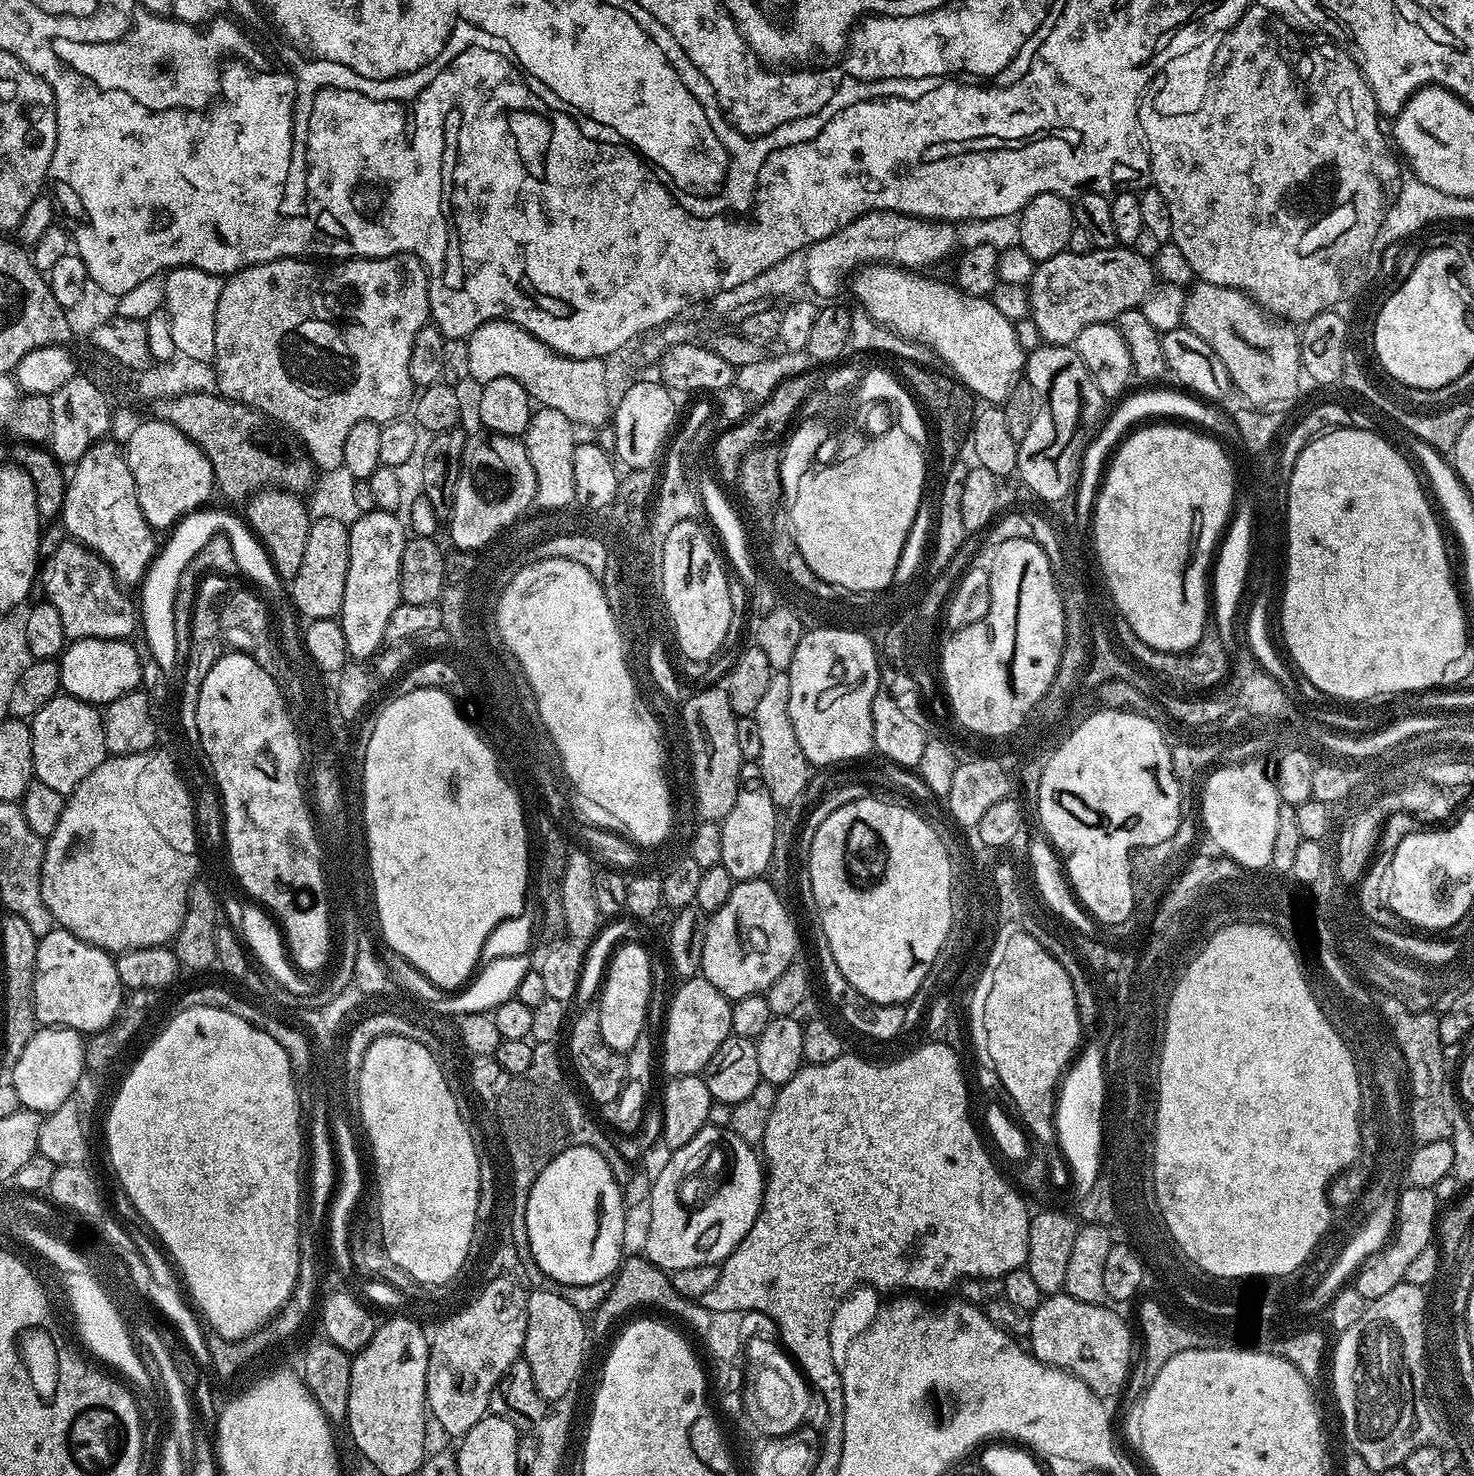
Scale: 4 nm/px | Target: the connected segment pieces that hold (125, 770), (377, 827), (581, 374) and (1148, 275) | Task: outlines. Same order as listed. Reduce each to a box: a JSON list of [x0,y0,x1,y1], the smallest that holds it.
[[42,752,197,954],[365,687,527,990],[466,320,610,426],[1027,246,1158,345]]

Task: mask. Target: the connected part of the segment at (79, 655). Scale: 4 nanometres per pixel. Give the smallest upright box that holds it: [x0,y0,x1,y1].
[58,638,140,706]

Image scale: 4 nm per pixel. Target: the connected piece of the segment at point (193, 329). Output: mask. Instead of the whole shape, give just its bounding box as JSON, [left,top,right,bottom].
[163,268,224,361]

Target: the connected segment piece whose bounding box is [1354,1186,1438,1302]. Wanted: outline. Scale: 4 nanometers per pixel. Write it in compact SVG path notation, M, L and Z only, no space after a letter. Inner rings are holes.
M1405 1187L1399 1193L1396 1204L1395 1227L1391 1231L1384 1247L1365 1258L1364 1263L1355 1271L1354 1287L1358 1294L1367 1302L1382 1298L1382 1294L1394 1290L1394 1286L1405 1283L1406 1269L1410 1262L1417 1258L1426 1247L1434 1244L1434 1237L1438 1232L1438 1196L1431 1188Z

